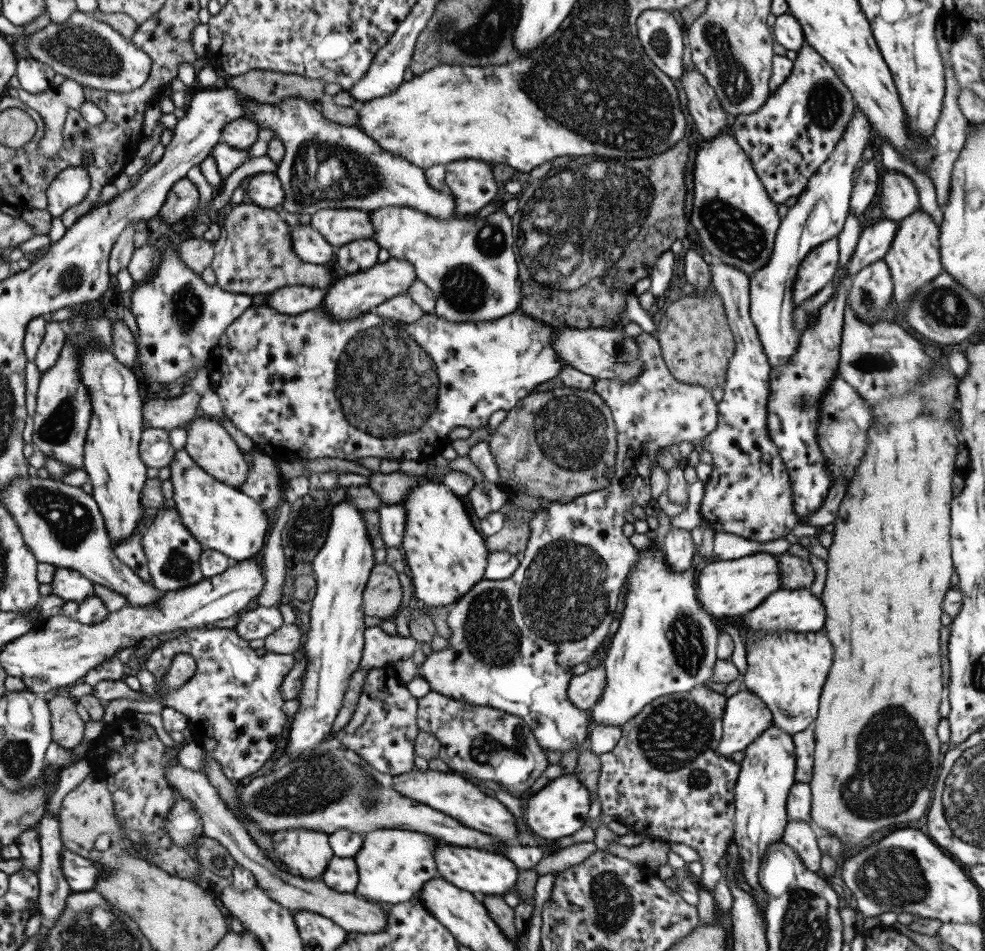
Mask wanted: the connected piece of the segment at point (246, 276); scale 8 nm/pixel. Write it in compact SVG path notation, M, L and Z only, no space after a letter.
M248 201L231 205L221 226L221 236L213 242L213 261L211 268L216 275L217 285L228 292L241 295L270 295L284 286L314 286L326 289L332 283L327 267L304 262L293 249L293 237L290 226L271 208L262 208Z

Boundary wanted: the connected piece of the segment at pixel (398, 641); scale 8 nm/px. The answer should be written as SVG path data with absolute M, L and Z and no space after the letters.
M380 625L366 627L364 642L362 658L356 671L365 666L372 669L390 666L400 659L412 657L413 652L419 647L412 635L388 635L382 631Z

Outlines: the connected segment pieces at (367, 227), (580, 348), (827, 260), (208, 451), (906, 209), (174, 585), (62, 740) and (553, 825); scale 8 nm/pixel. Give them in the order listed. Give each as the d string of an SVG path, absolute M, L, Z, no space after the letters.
M325 208L315 212L310 222L335 248L356 240L373 239L376 235L369 213L358 209Z
M588 327L585 329L565 328L554 335L554 350L564 362L576 369L593 376L595 379L618 379L632 381L644 369L640 360L640 350L634 338L624 334L619 327Z
M834 236L814 248L800 262L794 278L794 303L799 306L816 292L820 292L828 280L836 274L839 266L839 240Z
M202 414L196 416L187 425L187 441L184 450L200 468L219 482L238 489L246 481L249 470L248 455L239 450L230 434L216 419Z
M887 169L881 175L881 198L878 201L884 213L884 219L898 222L920 210L918 189L906 174Z
M162 508L150 522L141 539L141 546L148 560L151 582L161 592L176 591L205 580L200 568L200 558L204 547L190 534L181 522L175 508Z
M65 693L49 700L51 737L56 744L73 749L81 743L85 723L76 711L76 701Z
M574 774L561 775L550 780L530 796L526 810L526 824L532 832L536 832L540 838L547 840L570 836L584 826L591 800L588 788Z

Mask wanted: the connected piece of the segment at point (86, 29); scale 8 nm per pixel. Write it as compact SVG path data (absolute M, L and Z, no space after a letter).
M76 11L62 23L51 21L42 30L22 37L23 43L18 41L16 48L19 56L36 58L53 68L55 74L72 78L83 88L126 94L144 84L151 70L151 58L146 52L88 13Z

